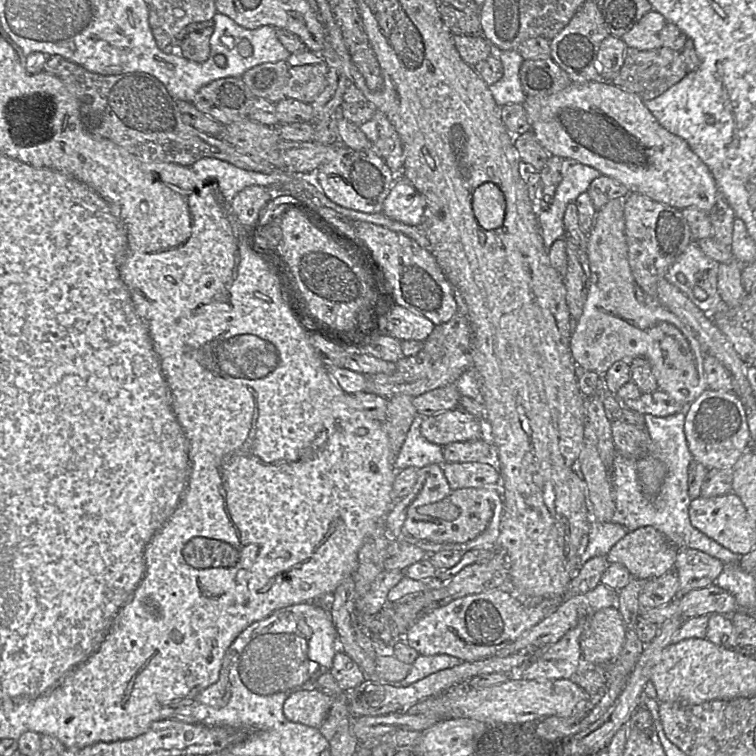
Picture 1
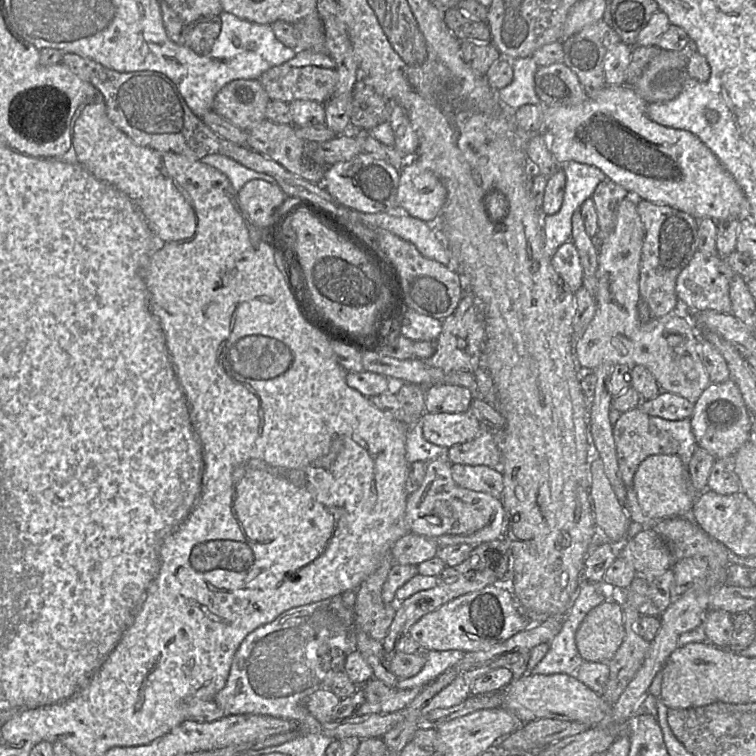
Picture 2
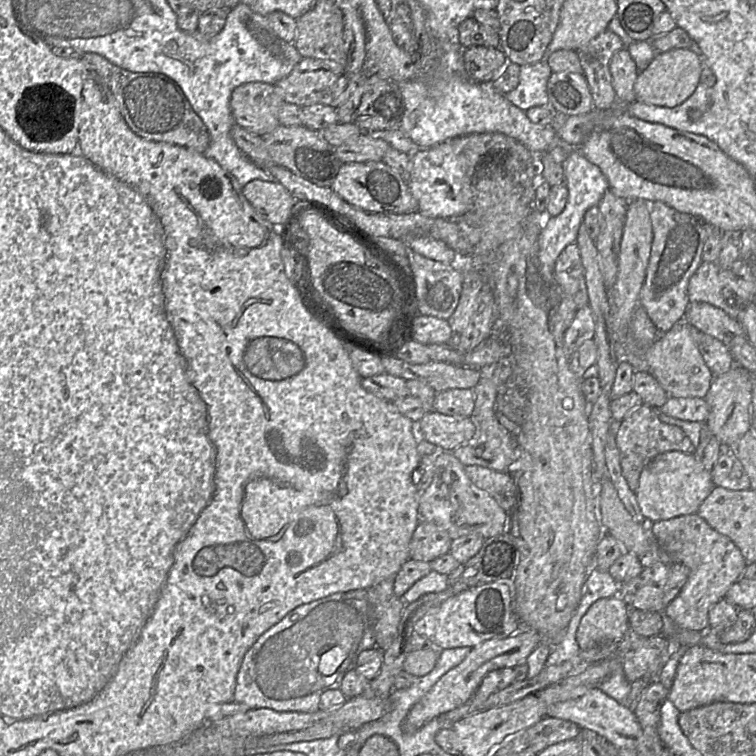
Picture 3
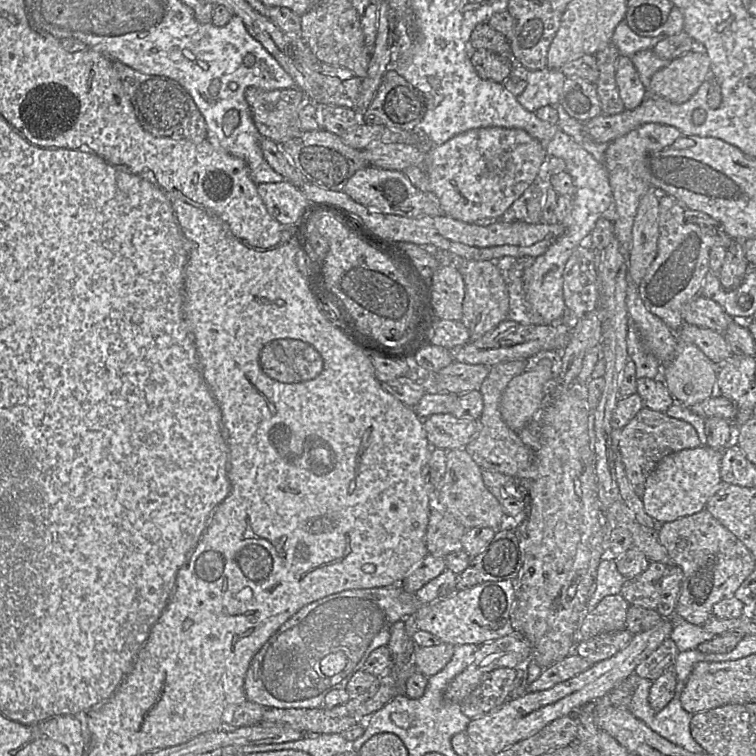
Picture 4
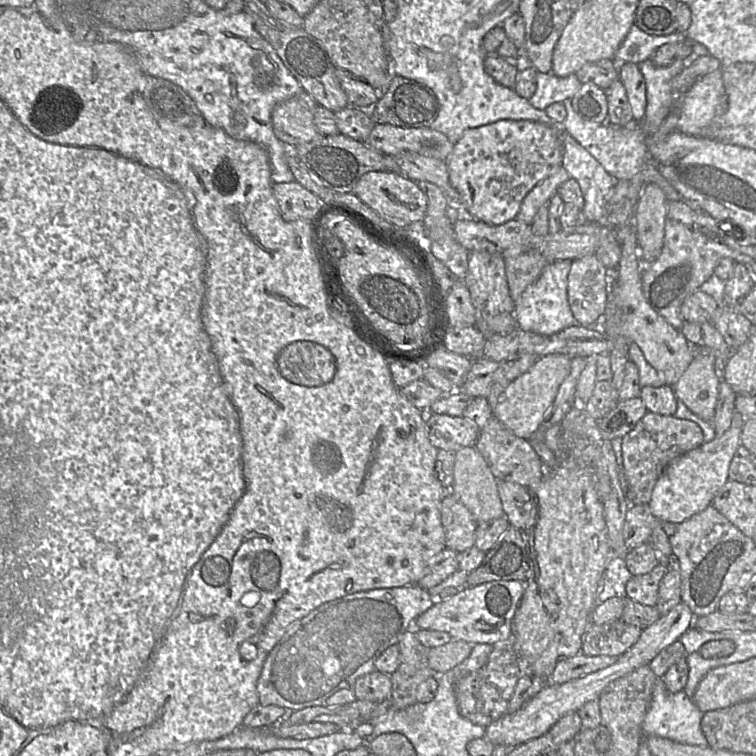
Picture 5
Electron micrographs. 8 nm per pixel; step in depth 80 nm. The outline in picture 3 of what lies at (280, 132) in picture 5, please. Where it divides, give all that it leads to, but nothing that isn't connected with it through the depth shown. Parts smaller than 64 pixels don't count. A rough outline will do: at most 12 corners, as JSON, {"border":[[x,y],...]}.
{"border":[[273,84],[237,86],[236,124],[264,136],[281,125],[285,103]]}

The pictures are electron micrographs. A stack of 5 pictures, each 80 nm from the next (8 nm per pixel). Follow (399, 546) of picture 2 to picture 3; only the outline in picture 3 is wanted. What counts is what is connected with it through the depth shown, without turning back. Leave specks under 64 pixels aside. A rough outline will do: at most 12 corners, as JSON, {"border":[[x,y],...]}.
{"border":[[420,521],[410,559],[431,562],[447,554],[452,539],[440,526]]}

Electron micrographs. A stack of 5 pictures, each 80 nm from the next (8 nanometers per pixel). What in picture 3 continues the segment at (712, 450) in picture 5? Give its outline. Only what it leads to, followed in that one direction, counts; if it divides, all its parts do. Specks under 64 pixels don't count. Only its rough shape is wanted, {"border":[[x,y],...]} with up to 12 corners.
{"border":[[693,453],[643,468],[635,494],[656,522],[696,513],[714,487]]}

